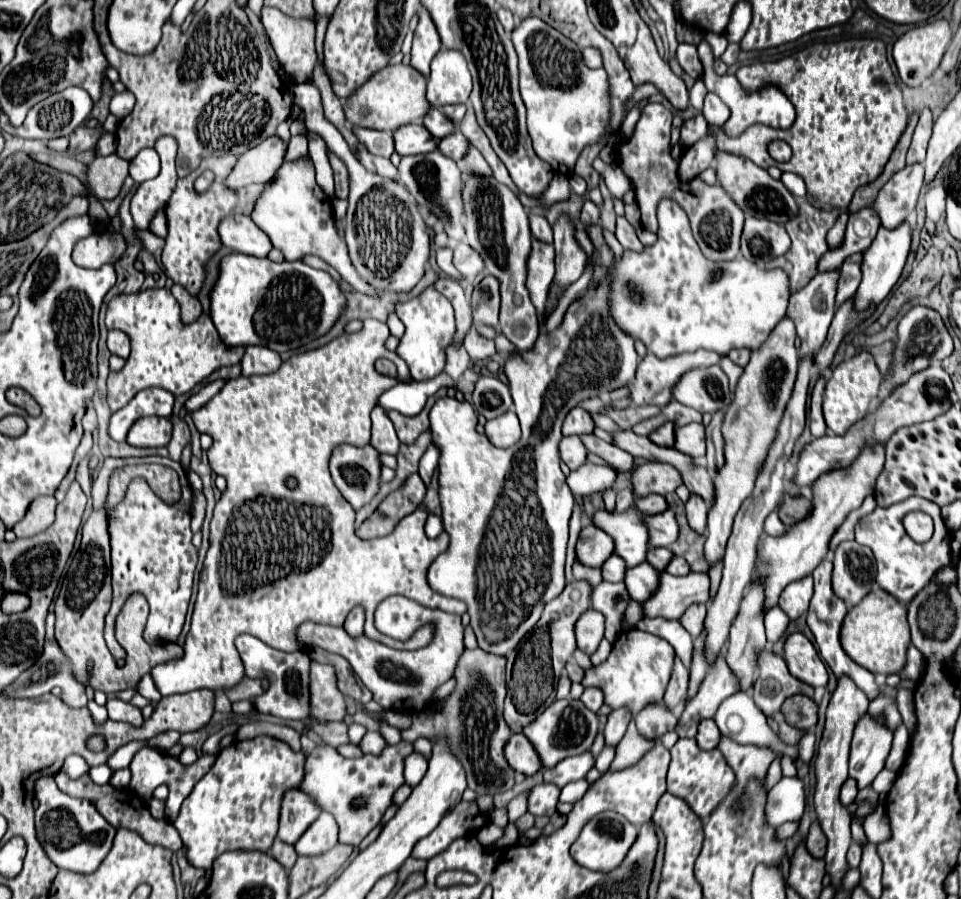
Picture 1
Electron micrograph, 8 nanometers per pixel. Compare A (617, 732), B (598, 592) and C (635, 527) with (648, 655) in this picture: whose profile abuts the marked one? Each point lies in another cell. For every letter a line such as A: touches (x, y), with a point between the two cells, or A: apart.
A: touches (626, 710)
B: touches (618, 636)
C: apart

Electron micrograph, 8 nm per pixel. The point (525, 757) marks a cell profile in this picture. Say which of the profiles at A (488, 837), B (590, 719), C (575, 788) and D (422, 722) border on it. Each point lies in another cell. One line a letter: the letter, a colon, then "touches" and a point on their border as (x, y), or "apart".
A: apart
B: touches (535, 748)
C: apart
D: touches (505, 755)

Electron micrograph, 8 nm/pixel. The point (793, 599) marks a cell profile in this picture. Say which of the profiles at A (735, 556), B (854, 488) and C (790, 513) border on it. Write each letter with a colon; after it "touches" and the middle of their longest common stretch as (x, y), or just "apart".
A: apart
B: touches (788, 584)
C: apart

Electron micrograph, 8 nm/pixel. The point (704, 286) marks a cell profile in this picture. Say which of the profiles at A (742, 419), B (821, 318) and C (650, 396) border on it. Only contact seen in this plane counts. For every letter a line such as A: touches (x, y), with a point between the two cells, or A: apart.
A: touches (769, 334)
B: touches (787, 305)
C: touches (684, 352)

